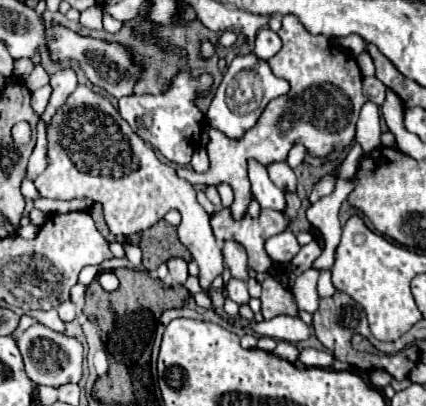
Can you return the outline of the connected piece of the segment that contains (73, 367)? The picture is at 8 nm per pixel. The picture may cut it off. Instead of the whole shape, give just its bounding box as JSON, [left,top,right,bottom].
[18,323,82,387]

